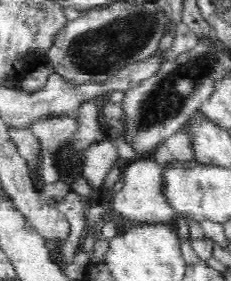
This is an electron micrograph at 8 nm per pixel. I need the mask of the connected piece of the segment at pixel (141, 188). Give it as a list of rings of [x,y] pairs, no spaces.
[[[146,157],[126,163],[124,170],[125,180],[123,188],[115,193],[113,198],[113,211],[121,214],[128,224],[170,224],[178,217],[187,221],[190,226],[190,239],[203,239],[205,232],[201,224],[192,220],[187,214],[180,215],[166,196],[166,184],[163,179],[163,168],[152,158]]]

